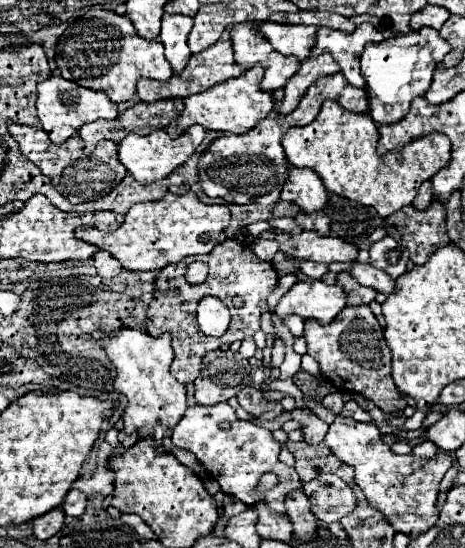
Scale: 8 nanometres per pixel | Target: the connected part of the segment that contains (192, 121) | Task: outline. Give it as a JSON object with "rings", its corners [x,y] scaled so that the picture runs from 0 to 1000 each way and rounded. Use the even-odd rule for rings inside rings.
{"rings":[[[546,119],[542,126],[525,130],[516,141],[499,141],[499,144],[486,144],[482,151],[465,151],[460,159],[452,159],[426,173],[404,173],[396,181],[396,203],[387,206],[387,214],[378,214],[357,232],[357,243],[366,250],[383,250],[400,232],[422,228],[422,224],[443,235],[460,235],[460,239],[495,239],[495,243],[538,239],[589,195],[585,170],[568,170],[555,159],[555,151],[563,144],[563,130],[568,126],[559,119]]]}

